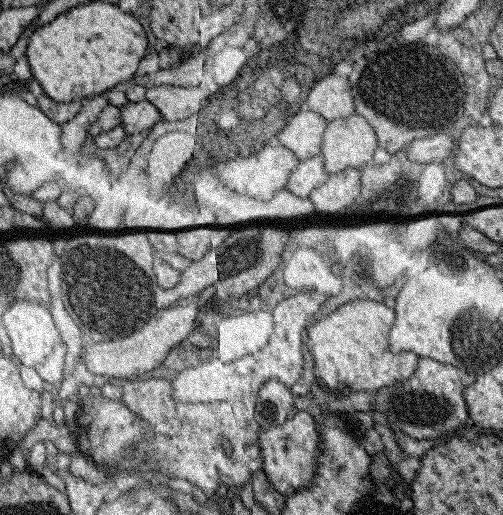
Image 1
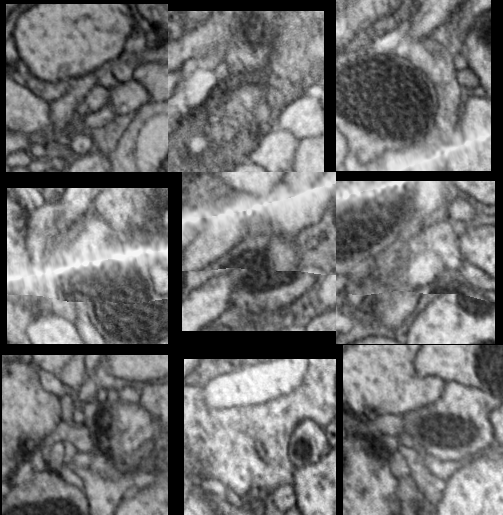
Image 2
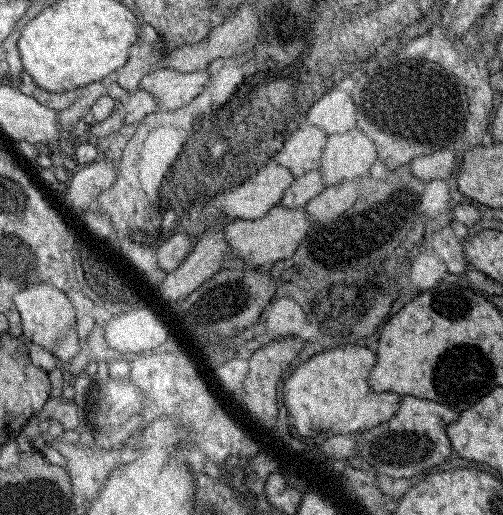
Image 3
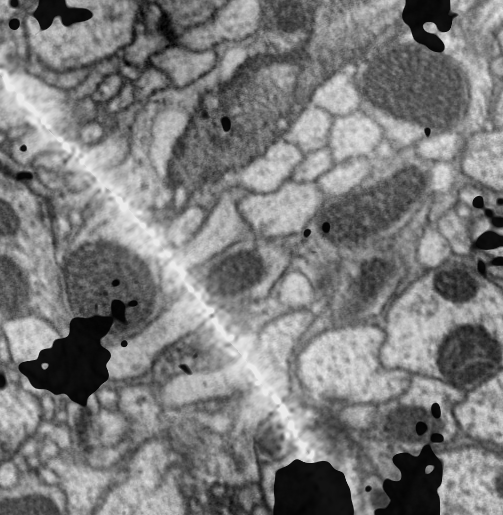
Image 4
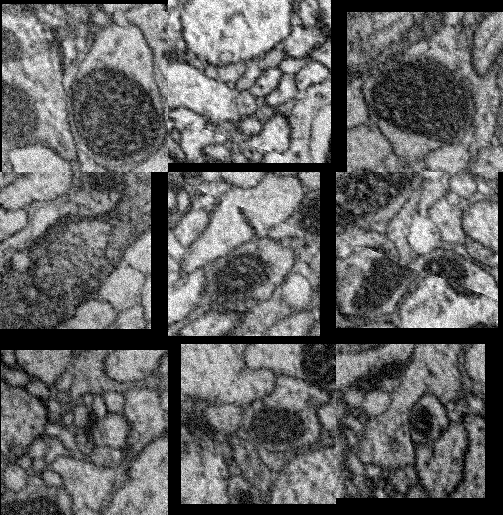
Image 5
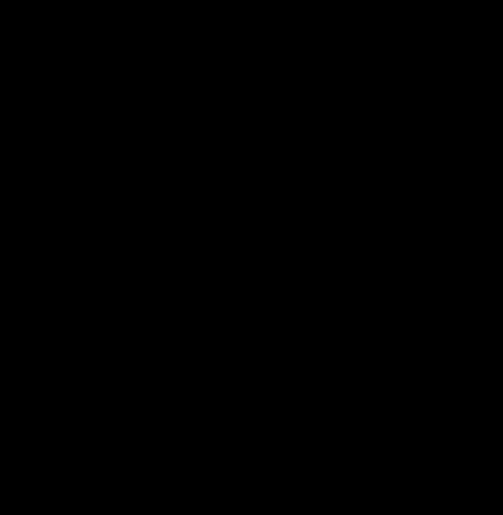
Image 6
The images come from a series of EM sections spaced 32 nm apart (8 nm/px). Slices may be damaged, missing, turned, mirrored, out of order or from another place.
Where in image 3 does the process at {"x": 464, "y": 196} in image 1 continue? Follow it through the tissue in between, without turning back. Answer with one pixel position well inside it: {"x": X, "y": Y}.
{"x": 467, "y": 214}

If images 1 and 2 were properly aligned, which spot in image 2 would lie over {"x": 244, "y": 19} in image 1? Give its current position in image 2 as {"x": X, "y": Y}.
{"x": 215, "y": 42}

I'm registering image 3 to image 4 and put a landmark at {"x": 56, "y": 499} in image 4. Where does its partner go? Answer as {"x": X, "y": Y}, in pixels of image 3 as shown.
{"x": 60, "y": 481}

